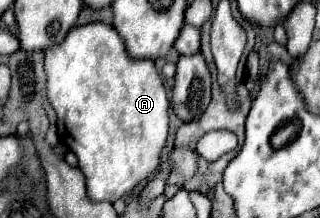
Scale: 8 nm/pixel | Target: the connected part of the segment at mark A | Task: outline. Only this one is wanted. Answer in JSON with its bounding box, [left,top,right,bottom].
[44,22,168,202]

